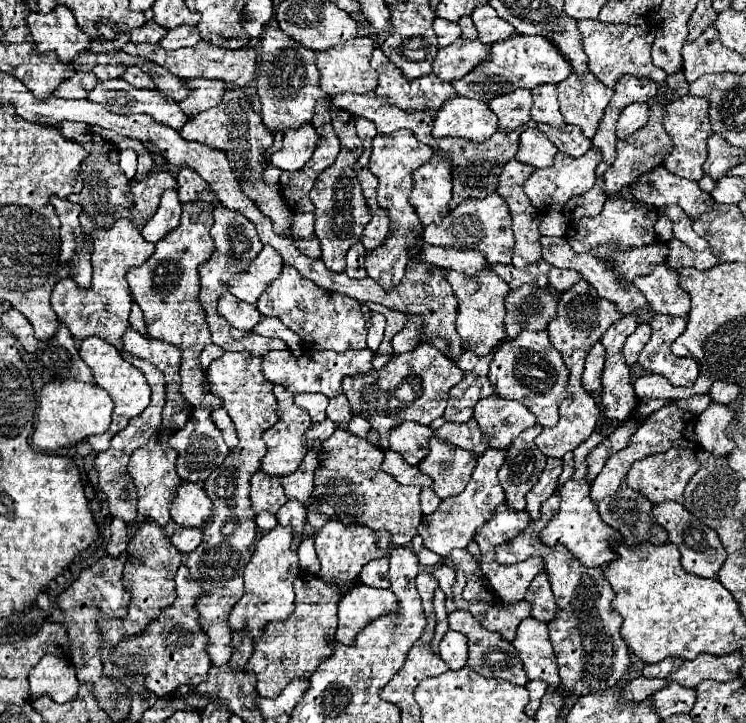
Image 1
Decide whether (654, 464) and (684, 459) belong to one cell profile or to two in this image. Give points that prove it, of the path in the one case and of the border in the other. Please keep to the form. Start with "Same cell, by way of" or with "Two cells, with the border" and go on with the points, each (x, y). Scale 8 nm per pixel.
Same cell, by way of (669, 466)

